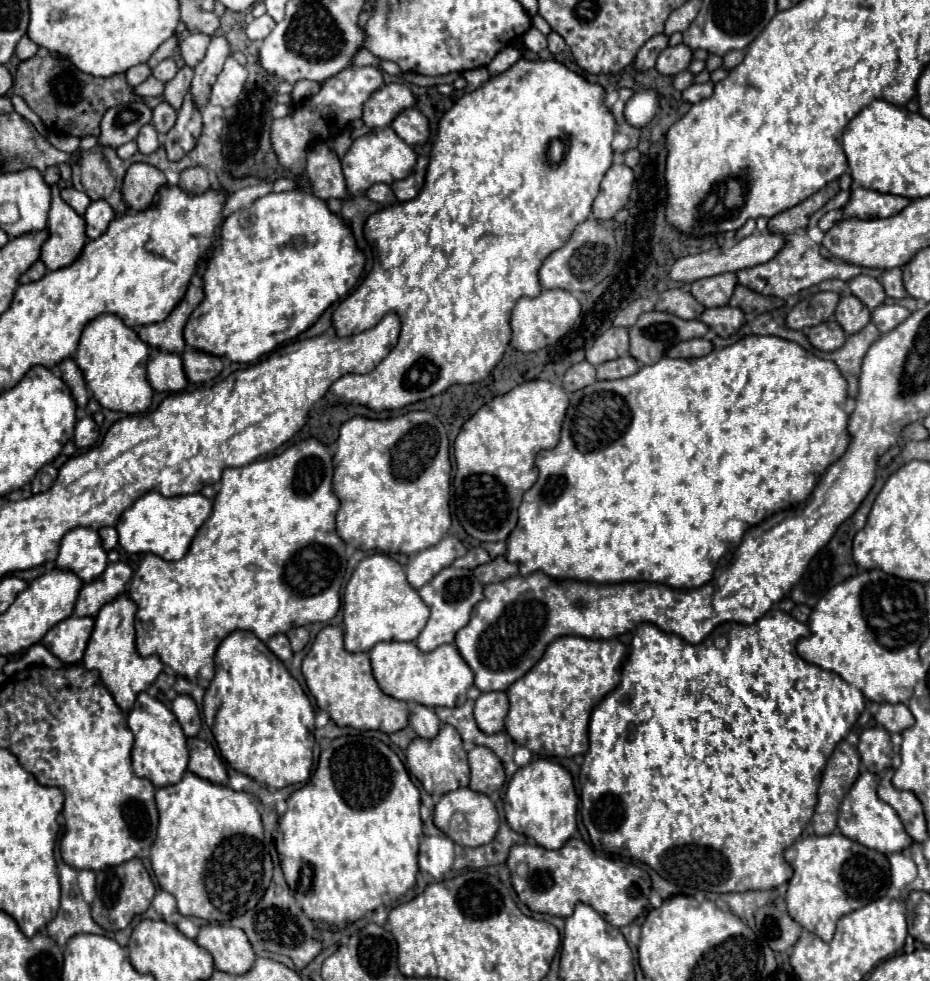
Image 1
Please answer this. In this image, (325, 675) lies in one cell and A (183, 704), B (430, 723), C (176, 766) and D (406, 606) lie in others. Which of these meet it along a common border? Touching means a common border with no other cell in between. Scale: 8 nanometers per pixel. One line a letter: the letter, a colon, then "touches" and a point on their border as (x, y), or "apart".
A: apart
B: touches (408, 714)
C: apart
D: touches (345, 648)

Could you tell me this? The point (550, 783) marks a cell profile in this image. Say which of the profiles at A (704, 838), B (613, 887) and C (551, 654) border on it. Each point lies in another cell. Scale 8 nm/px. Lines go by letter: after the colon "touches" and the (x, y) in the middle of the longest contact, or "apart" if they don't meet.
A: touches (578, 797)
B: touches (552, 849)
C: touches (547, 758)

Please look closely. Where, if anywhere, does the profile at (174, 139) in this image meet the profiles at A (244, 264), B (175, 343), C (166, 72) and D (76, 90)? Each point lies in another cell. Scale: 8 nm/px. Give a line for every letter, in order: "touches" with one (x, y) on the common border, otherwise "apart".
A: apart
B: apart
C: apart
D: apart

